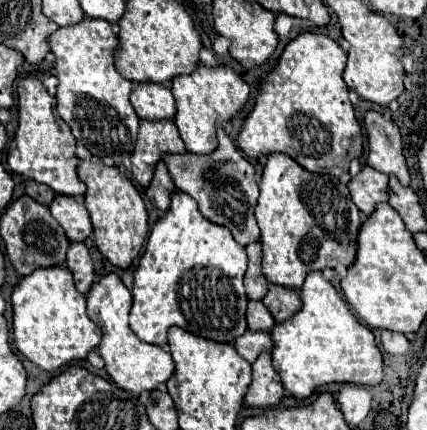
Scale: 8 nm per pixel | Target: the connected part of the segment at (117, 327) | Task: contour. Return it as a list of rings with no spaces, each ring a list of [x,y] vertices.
[[[110,273],[100,277],[98,283],[92,285],[88,295],[88,315],[94,321],[94,311],[100,315],[100,327],[102,327],[102,343],[100,343],[100,355],[106,363],[106,371],[112,377],[112,381],[126,391],[142,393],[152,391],[164,385],[172,373],[174,373],[174,361],[170,353],[156,345],[146,345],[140,341],[130,325],[128,325],[128,313],[132,309],[132,293],[126,289],[126,285],[120,281],[118,275]]]

